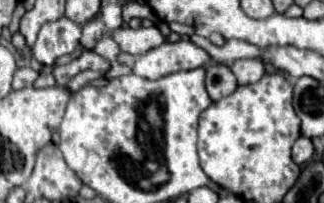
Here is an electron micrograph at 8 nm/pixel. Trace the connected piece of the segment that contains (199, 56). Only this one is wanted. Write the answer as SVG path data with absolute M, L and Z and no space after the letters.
M181 39L177 43L165 41L161 47L139 55L131 71L145 79L159 79L175 71L205 67L207 63L211 63L211 57L201 47L193 45L189 39Z

